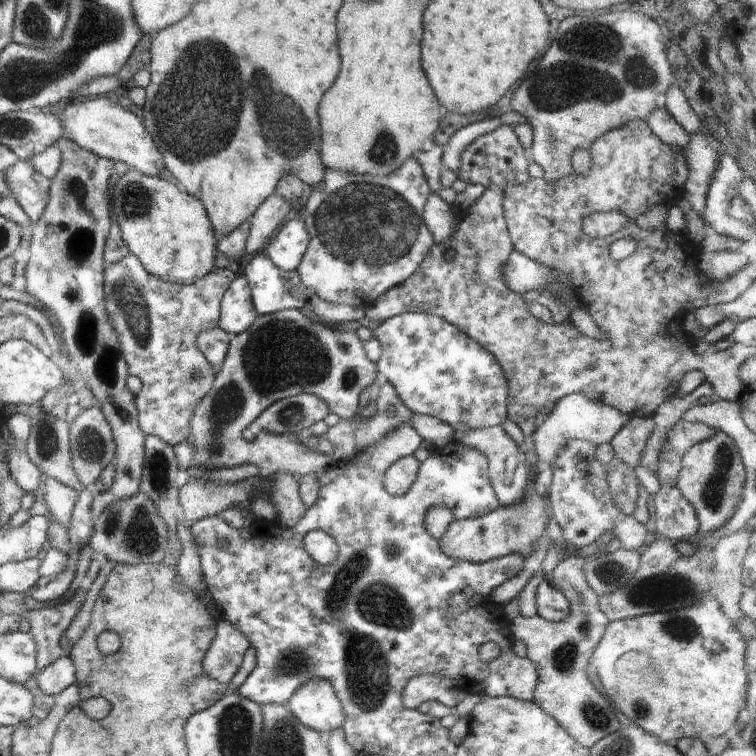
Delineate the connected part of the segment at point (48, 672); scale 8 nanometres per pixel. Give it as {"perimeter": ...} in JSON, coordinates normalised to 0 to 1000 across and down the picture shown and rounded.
{"perimeter":[[[93,868],[77,870],[50,889],[48,902],[56,915],[74,921],[101,903],[101,886]]]}

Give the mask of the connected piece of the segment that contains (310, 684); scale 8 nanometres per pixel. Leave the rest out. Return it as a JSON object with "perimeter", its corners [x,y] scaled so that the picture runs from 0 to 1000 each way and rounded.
{"perimeter":[[[410,896],[377,933],[405,963],[434,970],[455,959],[451,930],[434,899]]]}

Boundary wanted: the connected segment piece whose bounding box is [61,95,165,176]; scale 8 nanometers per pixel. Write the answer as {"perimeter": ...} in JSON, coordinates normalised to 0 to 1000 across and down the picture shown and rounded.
{"perimeter":[[[144,127],[119,130],[114,135],[98,132],[87,140],[81,157],[83,180],[111,198],[151,214],[164,214],[172,224],[183,225],[194,233],[210,233],[209,230],[218,224],[214,204],[206,196],[188,159],[152,136]]]}

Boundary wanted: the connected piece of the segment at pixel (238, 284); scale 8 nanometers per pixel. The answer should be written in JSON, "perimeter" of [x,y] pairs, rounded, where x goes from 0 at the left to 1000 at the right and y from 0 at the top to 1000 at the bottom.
{"perimeter":[[[315,356],[311,370],[294,394],[287,431],[311,446],[317,439],[325,439],[340,418],[328,372]]]}

